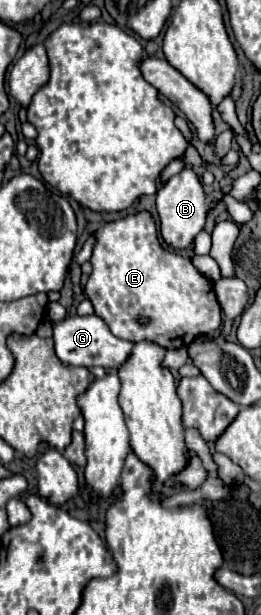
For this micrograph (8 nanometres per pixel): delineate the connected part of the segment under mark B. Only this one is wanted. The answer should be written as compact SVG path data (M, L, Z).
M184 166L178 174L174 174L166 186L162 186L158 190L158 198L156 198L156 206L158 206L158 214L160 214L160 232L162 238L174 246L174 248L188 248L192 244L192 240L196 238L196 234L204 228L206 222L206 196L204 196L204 188L200 182L200 176L194 172L194 168Z

